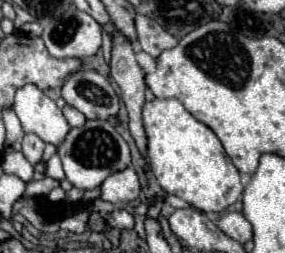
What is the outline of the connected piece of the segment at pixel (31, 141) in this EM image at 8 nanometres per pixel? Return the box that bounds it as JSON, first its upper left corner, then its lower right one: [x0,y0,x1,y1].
[22,135,44,165]

